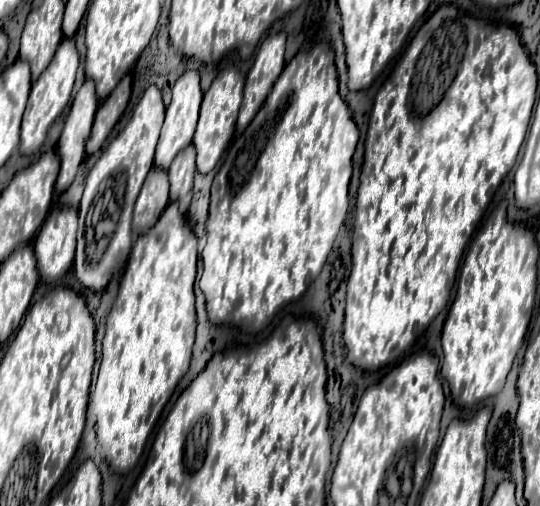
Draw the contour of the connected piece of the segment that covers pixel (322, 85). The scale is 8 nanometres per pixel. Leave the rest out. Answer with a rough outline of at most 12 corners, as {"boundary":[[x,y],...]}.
{"boundary":[[322,42],[211,188],[209,322],[269,326],[345,224],[359,130]]}

